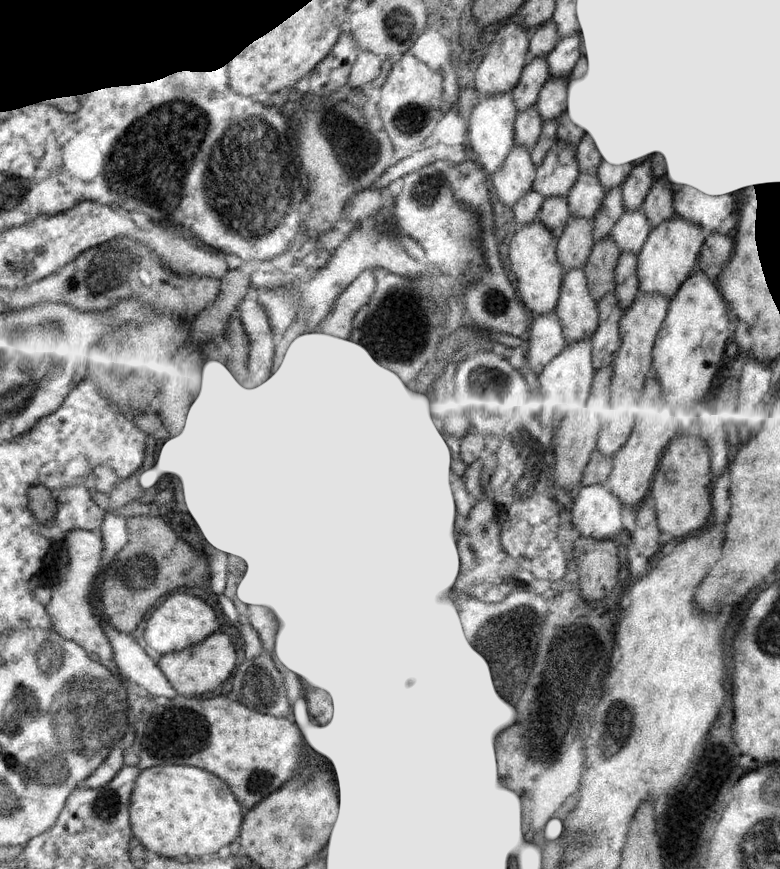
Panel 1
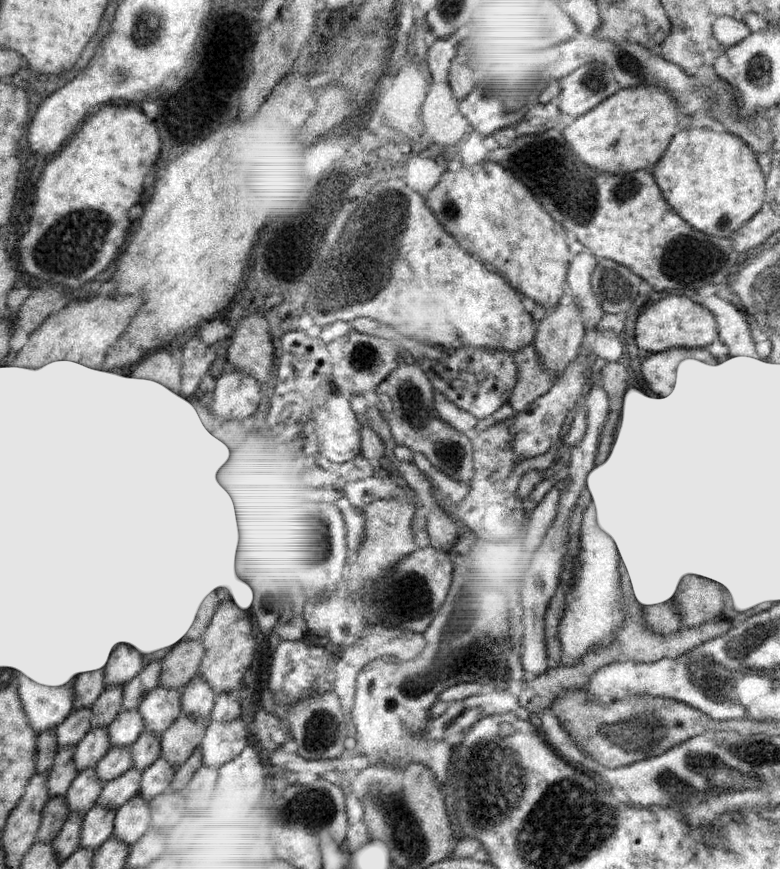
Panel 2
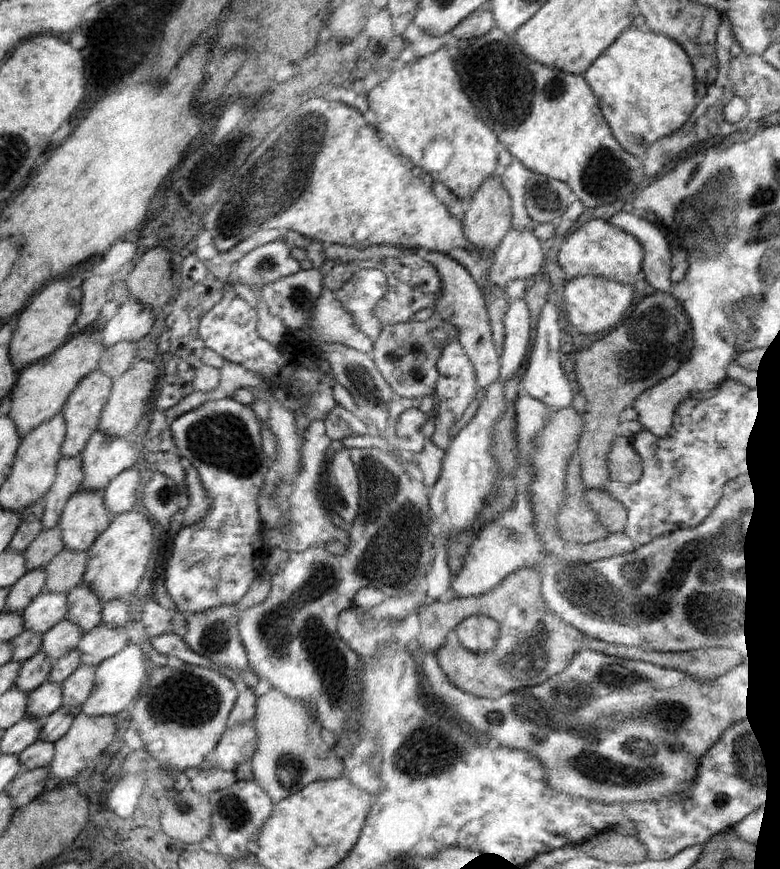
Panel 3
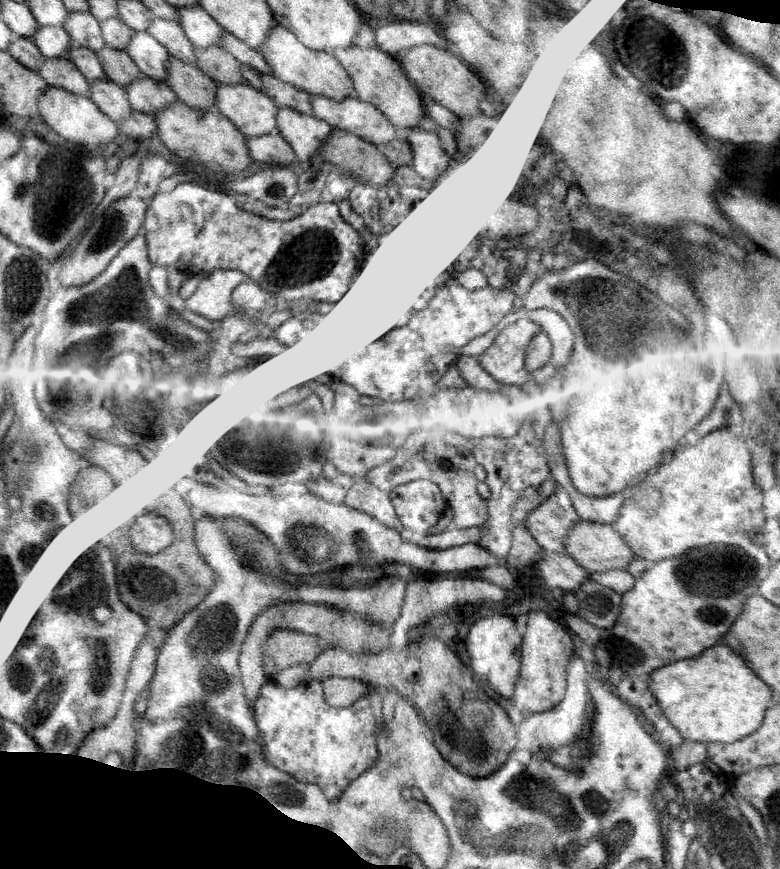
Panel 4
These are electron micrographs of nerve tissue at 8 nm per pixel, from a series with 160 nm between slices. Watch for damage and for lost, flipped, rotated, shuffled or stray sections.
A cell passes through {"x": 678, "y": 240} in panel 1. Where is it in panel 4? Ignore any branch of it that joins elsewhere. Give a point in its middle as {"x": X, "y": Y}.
{"x": 239, "y": 8}

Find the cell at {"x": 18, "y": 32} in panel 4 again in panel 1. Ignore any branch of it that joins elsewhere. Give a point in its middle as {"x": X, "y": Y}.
{"x": 564, "y": 56}

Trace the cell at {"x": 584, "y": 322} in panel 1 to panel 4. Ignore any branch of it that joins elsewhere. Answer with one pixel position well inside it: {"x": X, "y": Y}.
{"x": 251, "y": 113}

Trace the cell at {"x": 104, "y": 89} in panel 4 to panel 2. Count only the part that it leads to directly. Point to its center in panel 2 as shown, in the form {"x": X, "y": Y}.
{"x": 224, "y": 741}

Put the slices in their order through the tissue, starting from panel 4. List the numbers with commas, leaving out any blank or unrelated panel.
4, 3, 2, 1

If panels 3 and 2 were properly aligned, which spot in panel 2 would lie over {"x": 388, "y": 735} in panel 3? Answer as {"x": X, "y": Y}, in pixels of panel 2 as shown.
{"x": 511, "y": 813}

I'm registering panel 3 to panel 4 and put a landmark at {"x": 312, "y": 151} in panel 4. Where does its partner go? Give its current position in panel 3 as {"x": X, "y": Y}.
{"x": 109, "y": 467}

